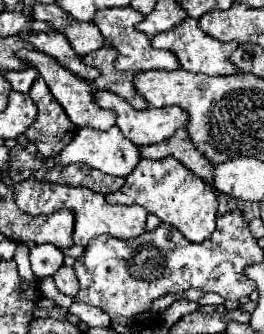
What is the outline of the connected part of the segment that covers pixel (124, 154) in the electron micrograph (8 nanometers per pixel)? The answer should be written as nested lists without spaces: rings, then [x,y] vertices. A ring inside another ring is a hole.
[[[111,126],[109,130],[95,130],[95,128],[81,128],[75,138],[55,156],[49,156],[49,158],[43,158],[45,166],[49,168],[55,168],[55,166],[71,166],[71,164],[87,164],[95,170],[101,170],[103,174],[109,174],[109,176],[127,176],[135,166],[137,162],[141,160],[141,154],[139,154],[139,148],[129,142],[119,126]]]

